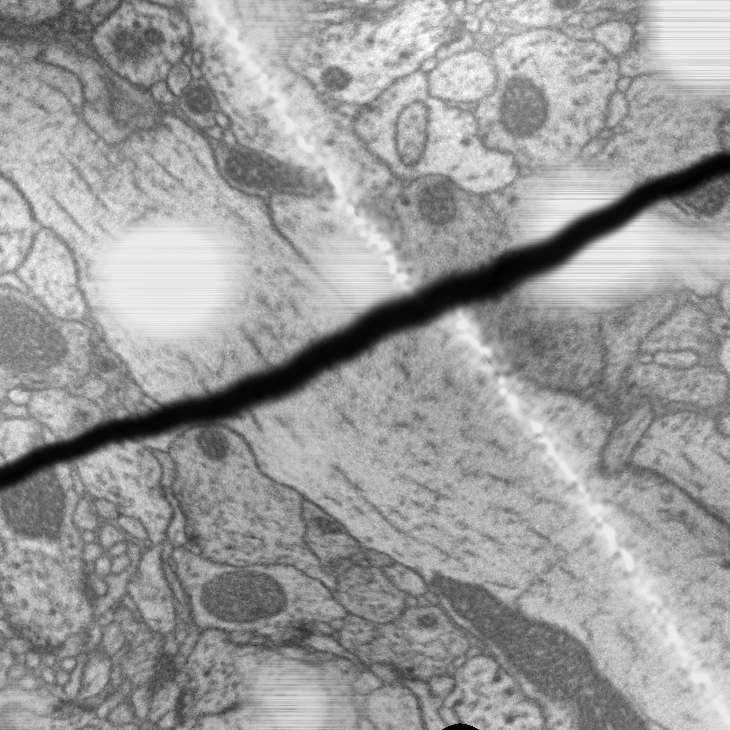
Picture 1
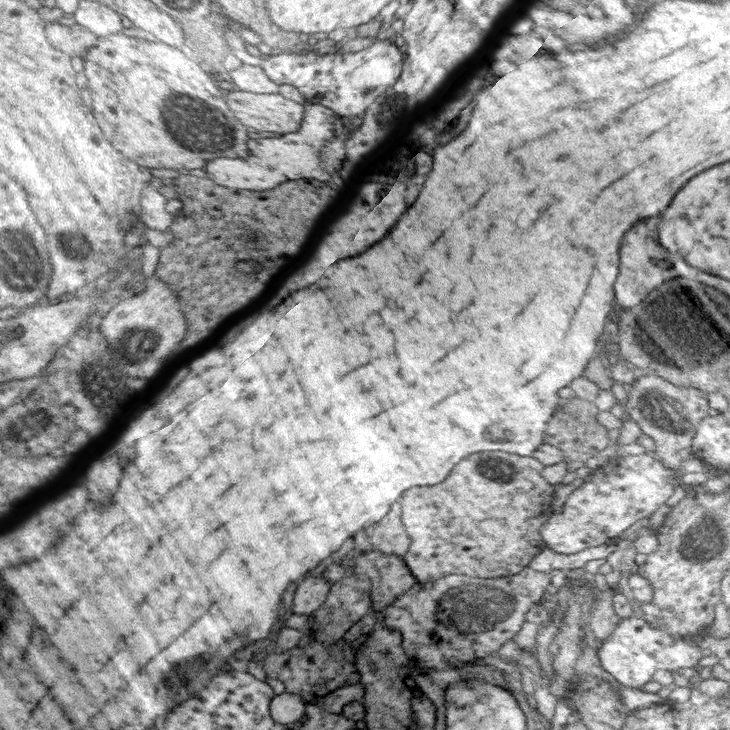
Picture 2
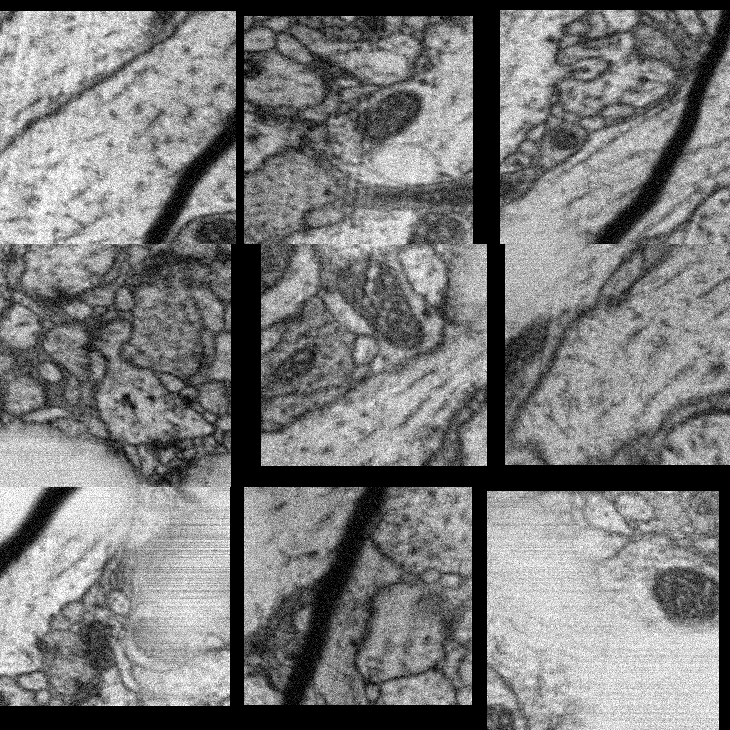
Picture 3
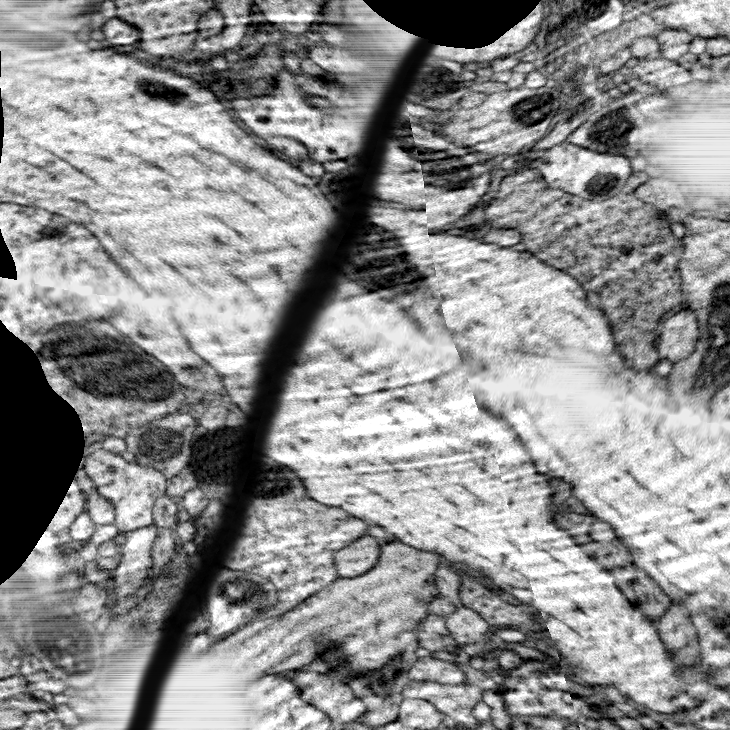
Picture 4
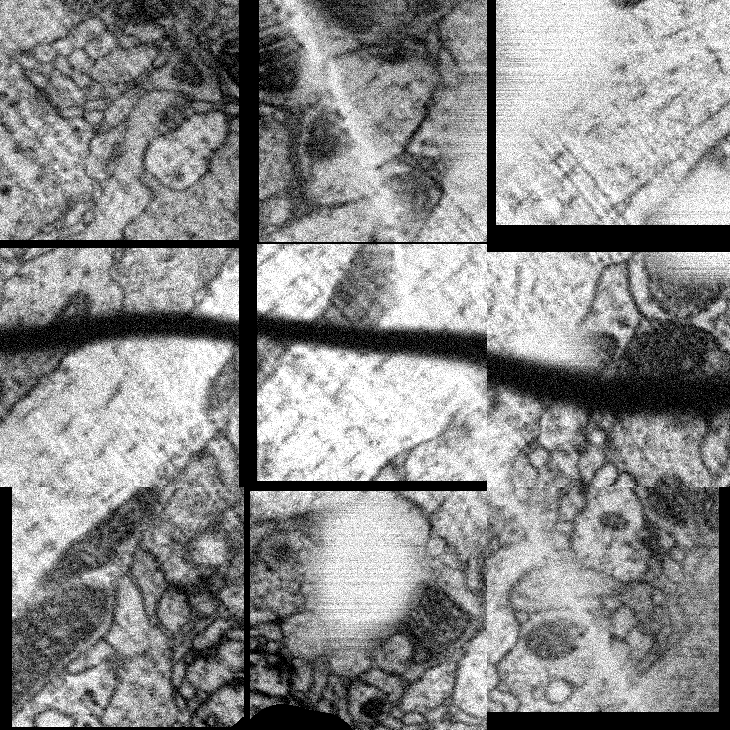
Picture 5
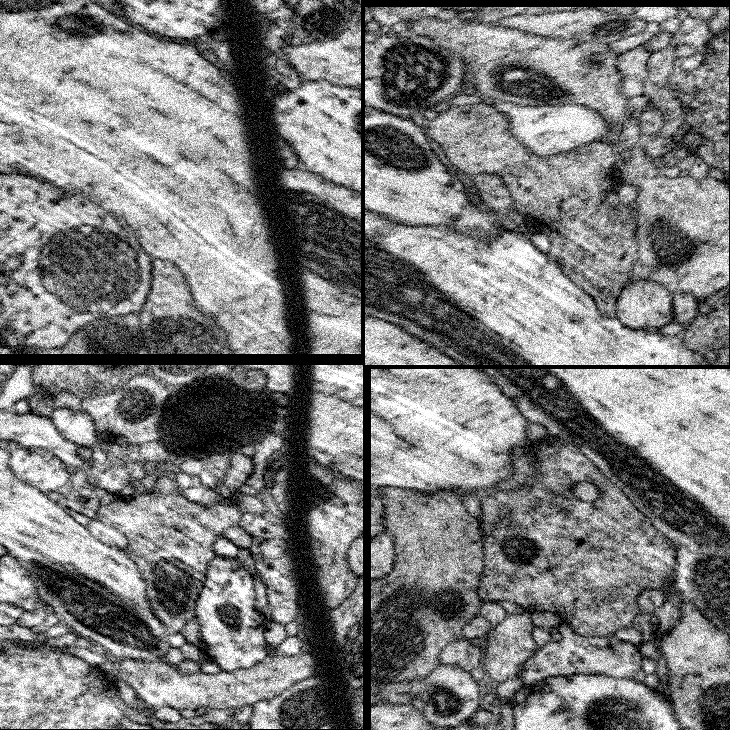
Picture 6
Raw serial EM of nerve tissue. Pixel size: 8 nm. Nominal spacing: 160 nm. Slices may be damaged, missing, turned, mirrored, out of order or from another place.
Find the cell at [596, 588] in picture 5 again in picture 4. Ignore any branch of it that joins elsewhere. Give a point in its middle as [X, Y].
[360, 629]

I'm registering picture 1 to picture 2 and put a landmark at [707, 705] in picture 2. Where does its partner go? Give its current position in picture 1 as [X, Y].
[26, 702]

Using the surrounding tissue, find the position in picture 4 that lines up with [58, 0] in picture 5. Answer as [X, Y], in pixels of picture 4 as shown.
[696, 7]

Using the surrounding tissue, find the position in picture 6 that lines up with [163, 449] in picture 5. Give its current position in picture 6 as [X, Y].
[609, 441]

